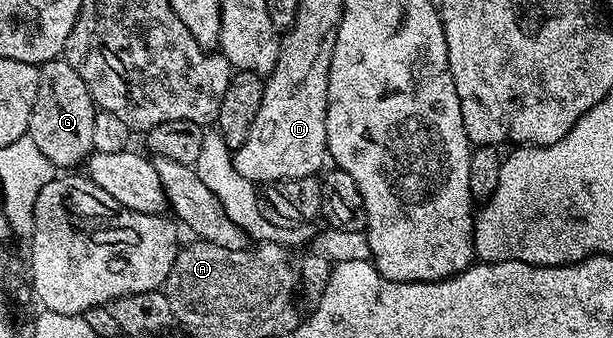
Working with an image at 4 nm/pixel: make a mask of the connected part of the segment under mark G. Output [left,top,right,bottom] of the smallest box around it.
[28,59,99,171]

